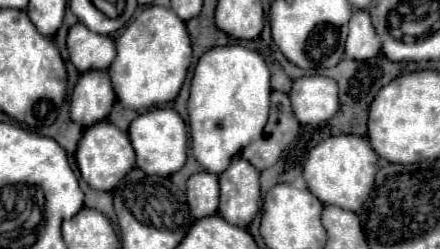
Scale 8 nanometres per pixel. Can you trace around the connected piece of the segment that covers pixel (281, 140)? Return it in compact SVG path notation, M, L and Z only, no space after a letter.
M272 91L270 101L272 101L270 117L262 137L242 151L242 157L250 161L258 171L272 167L278 161L280 153L298 135L298 129L300 129L300 123L294 117L294 111L290 107L290 99L286 93Z

